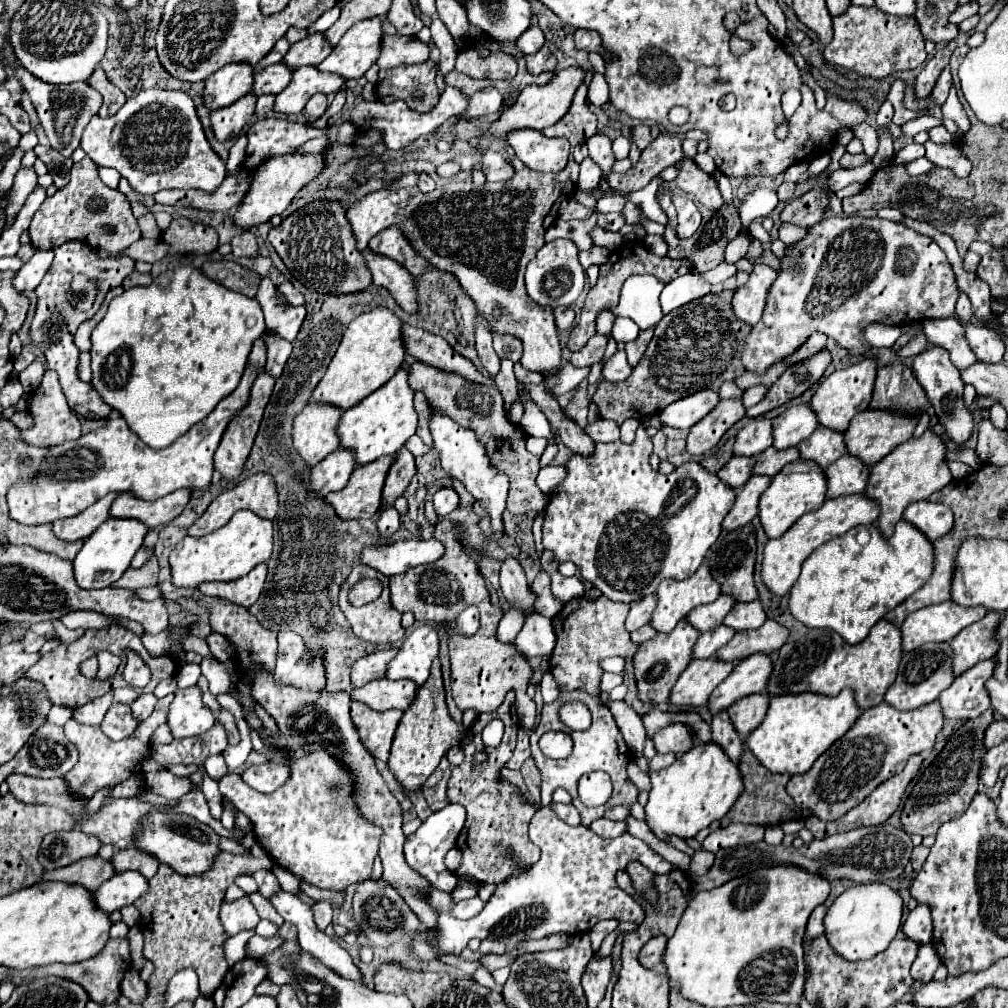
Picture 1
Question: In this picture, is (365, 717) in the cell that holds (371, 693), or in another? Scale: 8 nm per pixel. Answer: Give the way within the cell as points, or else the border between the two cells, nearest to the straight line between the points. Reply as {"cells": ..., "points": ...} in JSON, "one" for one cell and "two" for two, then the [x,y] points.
{"cells":"two","points":[[352,701],[362,702],[371,710],[375,710],[375,712],[386,712],[392,709],[403,711]]}

